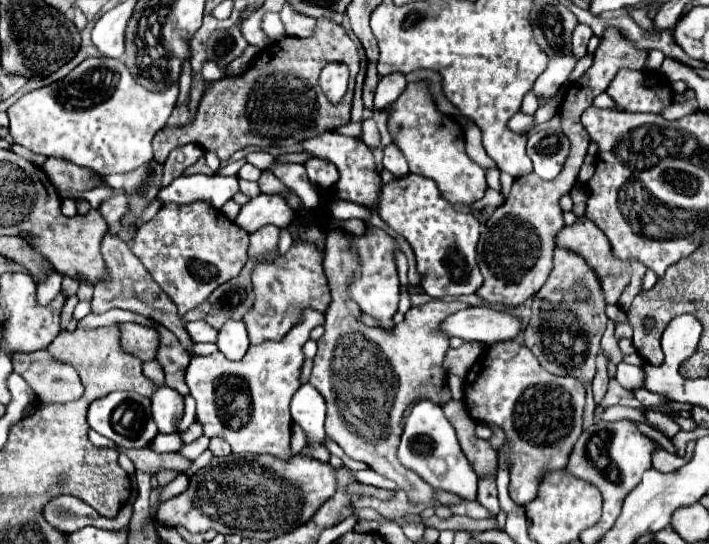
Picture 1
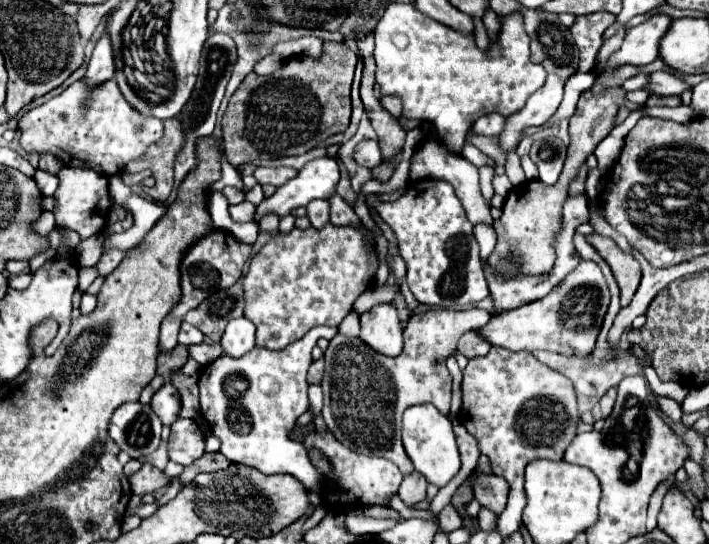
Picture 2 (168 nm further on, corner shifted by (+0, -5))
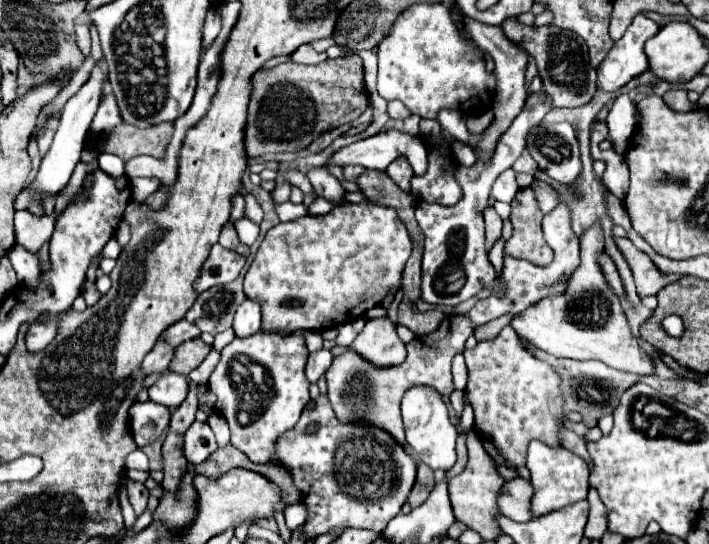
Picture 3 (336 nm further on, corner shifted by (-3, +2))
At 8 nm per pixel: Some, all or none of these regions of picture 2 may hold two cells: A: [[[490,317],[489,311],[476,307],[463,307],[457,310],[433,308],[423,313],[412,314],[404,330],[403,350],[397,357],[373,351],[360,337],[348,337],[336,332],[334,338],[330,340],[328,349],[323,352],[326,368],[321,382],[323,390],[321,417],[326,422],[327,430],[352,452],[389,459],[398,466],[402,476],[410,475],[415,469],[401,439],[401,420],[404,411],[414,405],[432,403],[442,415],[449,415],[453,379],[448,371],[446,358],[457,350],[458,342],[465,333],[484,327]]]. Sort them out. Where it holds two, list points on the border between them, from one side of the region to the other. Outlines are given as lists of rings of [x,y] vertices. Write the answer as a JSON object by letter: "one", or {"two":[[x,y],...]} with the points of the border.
{"A":"one"}

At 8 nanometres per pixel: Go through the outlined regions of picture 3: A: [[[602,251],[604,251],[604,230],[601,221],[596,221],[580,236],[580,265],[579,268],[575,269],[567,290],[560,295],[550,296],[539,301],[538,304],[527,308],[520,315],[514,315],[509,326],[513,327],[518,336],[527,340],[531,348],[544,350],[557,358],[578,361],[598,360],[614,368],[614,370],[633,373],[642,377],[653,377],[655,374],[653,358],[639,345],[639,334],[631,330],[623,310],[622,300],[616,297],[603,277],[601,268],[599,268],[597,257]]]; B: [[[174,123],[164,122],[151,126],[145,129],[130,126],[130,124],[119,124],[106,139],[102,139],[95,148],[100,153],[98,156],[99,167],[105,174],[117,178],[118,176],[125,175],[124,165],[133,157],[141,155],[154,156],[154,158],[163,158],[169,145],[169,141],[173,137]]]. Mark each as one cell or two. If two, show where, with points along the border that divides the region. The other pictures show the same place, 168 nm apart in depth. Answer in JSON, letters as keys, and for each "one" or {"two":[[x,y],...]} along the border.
{"A":"one","B":{"two":[[100,153],[109,152],[115,154],[124,162]]}}

